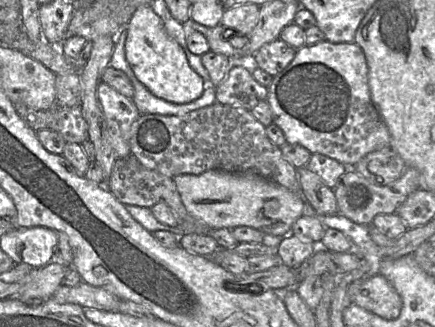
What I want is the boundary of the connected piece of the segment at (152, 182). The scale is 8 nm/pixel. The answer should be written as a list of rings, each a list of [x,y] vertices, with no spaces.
[[[133,155],[115,160],[111,176],[105,185],[115,198],[124,205],[151,208],[158,202],[166,203],[175,212],[177,227],[181,230],[182,234],[208,234],[208,231],[211,229],[203,221],[188,213],[172,177],[145,167]]]

